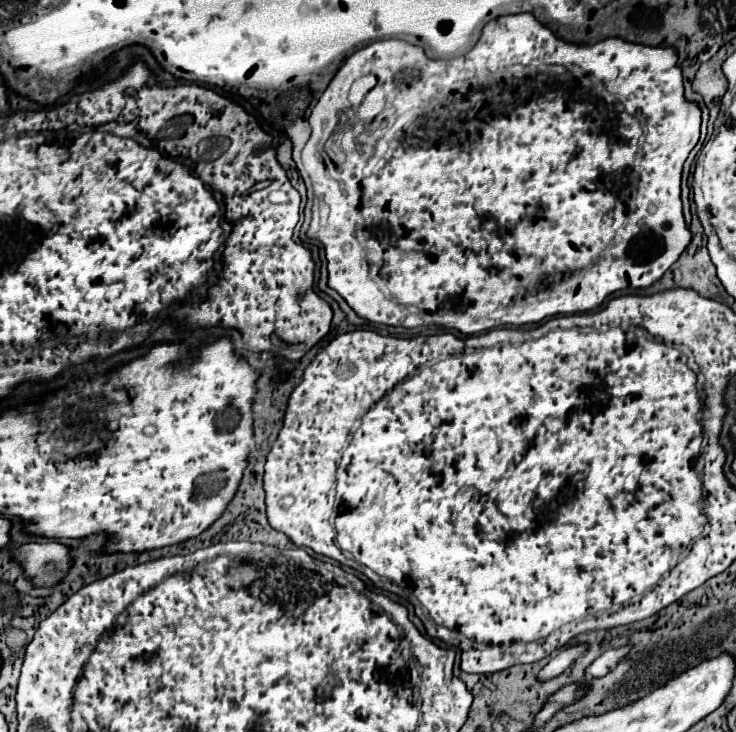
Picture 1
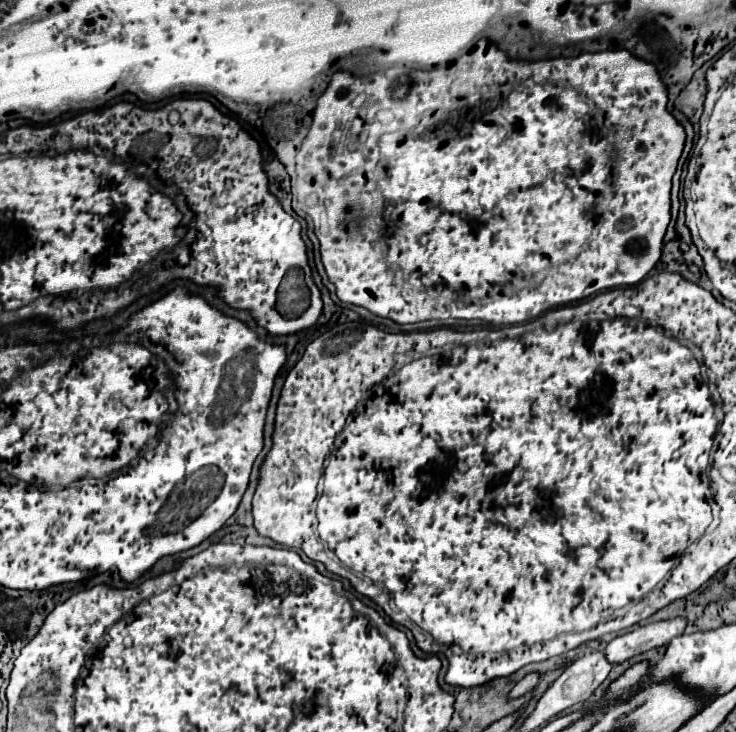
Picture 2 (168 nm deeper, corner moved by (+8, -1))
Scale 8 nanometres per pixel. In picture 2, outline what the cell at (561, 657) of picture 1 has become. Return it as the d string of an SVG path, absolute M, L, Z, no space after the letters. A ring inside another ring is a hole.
M530 672L530 674L526 674L514 688L512 688L512 692L510 692L510 698L518 698L518 696L522 696L522 694L526 694L528 690L532 690L536 684L540 682L540 674L538 672Z

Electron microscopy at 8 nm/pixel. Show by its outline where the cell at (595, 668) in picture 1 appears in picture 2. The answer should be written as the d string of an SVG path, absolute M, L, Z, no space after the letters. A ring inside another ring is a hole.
M682 618L638 626L632 632L616 636L606 646L604 656L606 656L606 660L610 660L610 664L622 664L622 662L630 660L632 656L638 656L646 650L670 644L670 640L680 636L684 632L684 628L686 628L686 620L682 620Z

